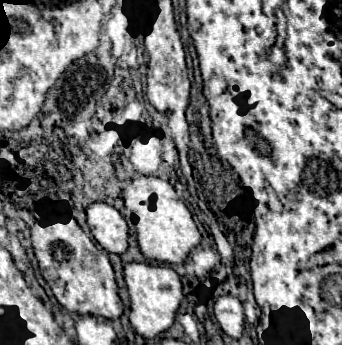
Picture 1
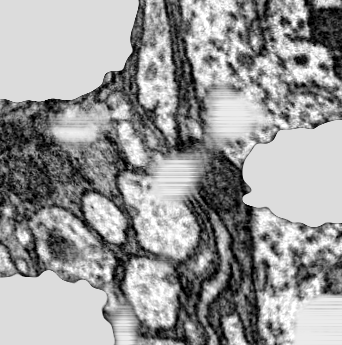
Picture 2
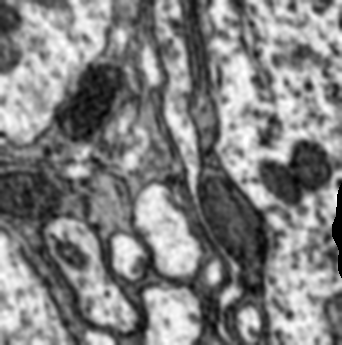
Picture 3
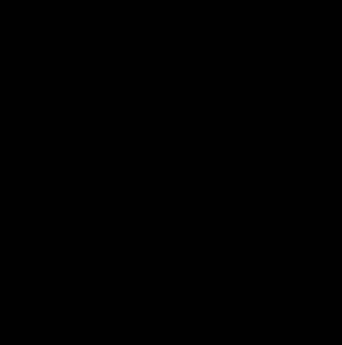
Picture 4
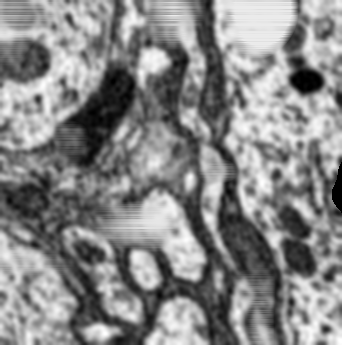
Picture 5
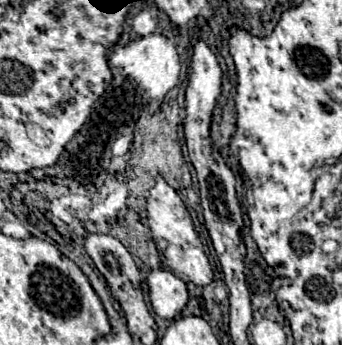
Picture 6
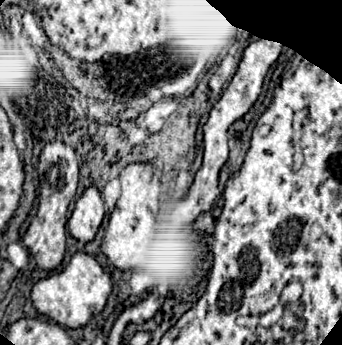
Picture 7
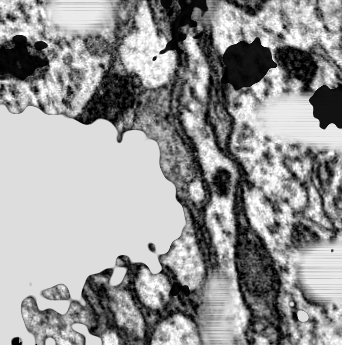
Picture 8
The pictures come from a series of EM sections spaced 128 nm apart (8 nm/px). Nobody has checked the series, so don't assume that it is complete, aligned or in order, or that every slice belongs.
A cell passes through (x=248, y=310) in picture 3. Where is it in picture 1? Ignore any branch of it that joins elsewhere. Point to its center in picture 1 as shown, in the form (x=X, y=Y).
(x=228, y=310)

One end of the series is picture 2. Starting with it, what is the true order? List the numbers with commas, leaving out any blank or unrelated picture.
2, 1, 3, 7, 5, 8, 6

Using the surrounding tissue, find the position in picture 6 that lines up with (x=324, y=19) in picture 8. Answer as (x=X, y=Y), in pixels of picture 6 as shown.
(x=331, y=8)

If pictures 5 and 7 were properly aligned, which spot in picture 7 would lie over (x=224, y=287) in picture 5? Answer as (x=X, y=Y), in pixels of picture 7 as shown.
(x=138, y=297)

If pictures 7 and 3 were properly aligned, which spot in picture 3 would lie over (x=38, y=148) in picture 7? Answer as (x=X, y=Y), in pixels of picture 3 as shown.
(x=48, y=238)

